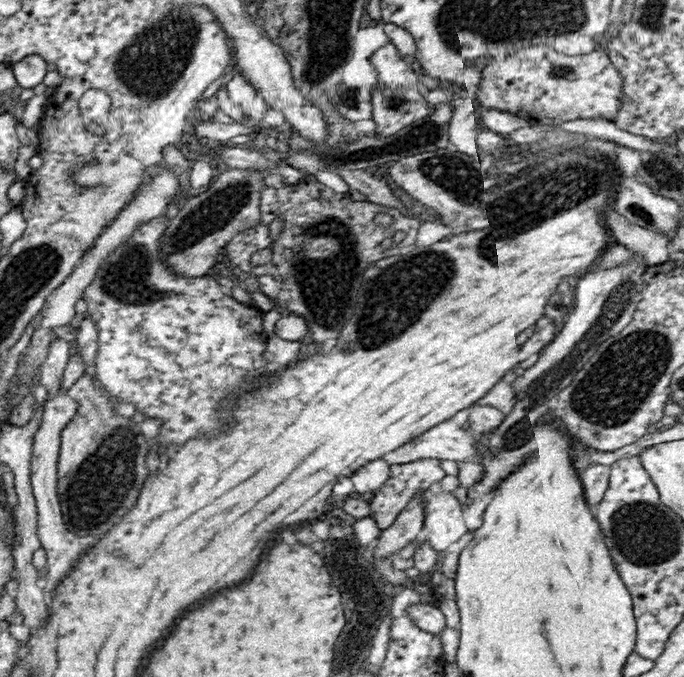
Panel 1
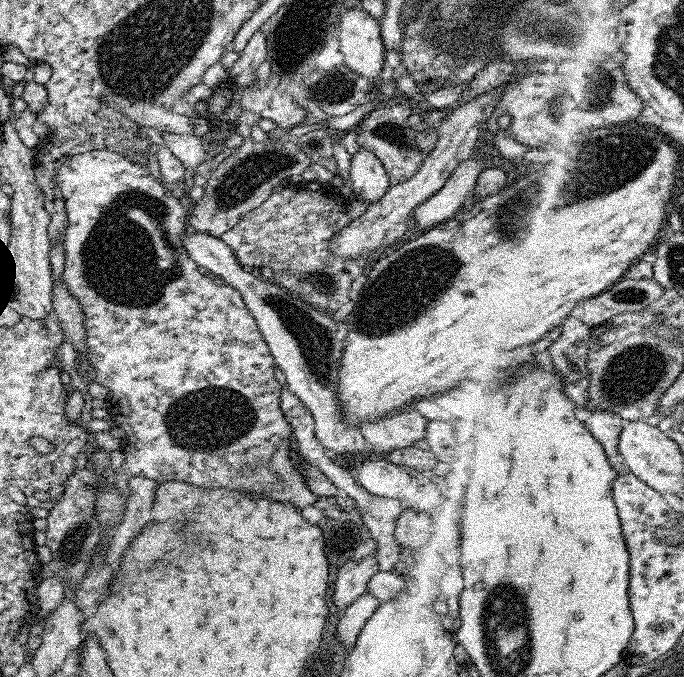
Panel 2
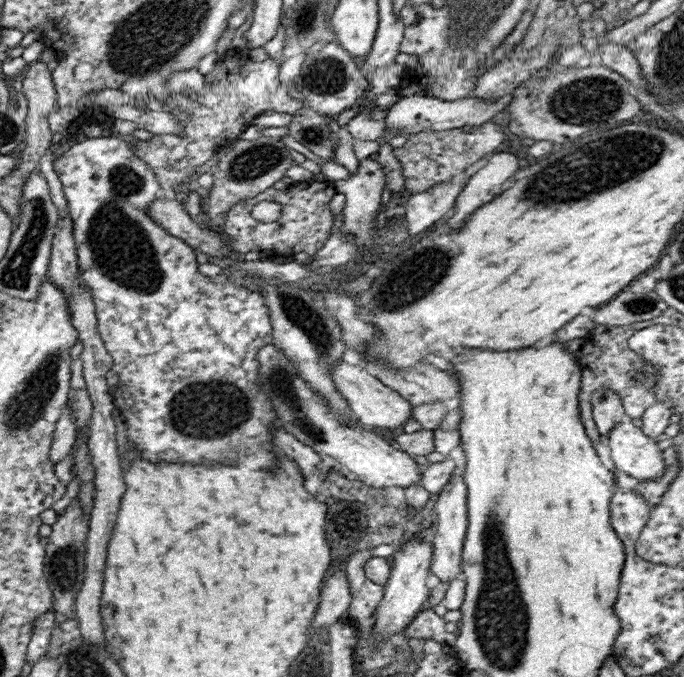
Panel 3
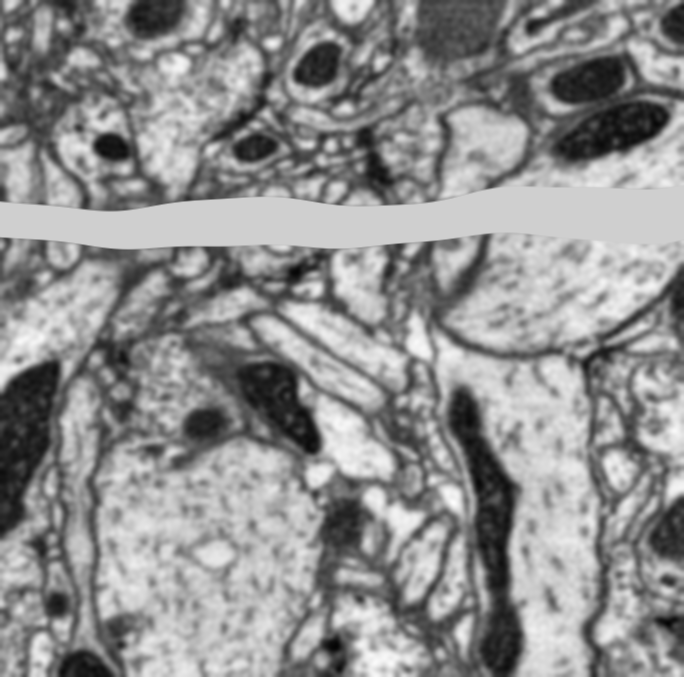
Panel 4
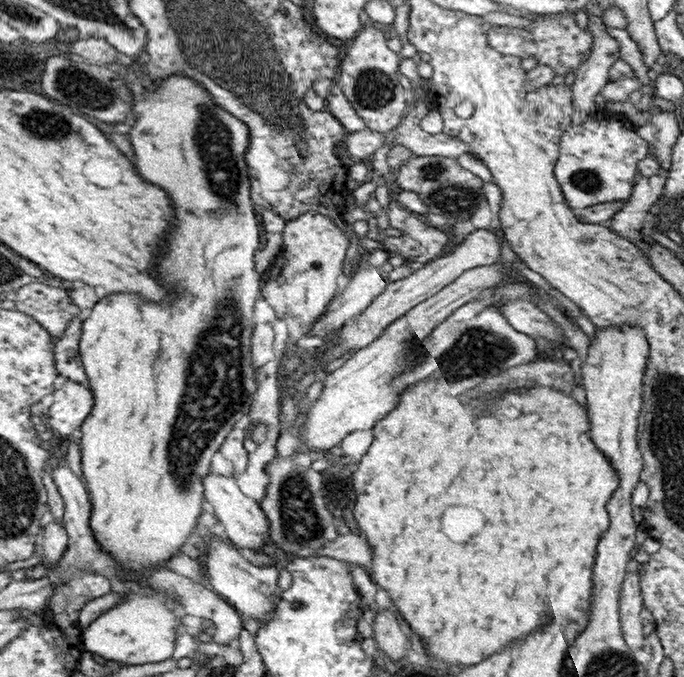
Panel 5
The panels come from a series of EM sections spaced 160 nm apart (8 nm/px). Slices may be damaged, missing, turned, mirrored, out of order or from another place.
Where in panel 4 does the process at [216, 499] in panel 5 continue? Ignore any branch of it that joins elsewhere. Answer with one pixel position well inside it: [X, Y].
[420, 563]

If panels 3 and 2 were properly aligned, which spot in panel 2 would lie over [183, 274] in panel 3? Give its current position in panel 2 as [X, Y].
[181, 282]

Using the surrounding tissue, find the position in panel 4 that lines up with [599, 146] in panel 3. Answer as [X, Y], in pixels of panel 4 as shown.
[598, 123]

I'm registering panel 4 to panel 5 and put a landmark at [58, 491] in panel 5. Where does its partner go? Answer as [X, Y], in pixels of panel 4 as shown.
[618, 536]

